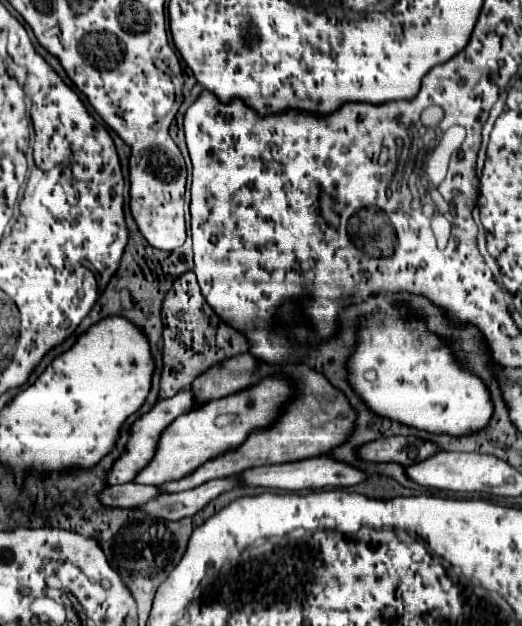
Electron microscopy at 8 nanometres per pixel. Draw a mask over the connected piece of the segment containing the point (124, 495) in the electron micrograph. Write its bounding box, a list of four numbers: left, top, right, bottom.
[100,484,162,506]

